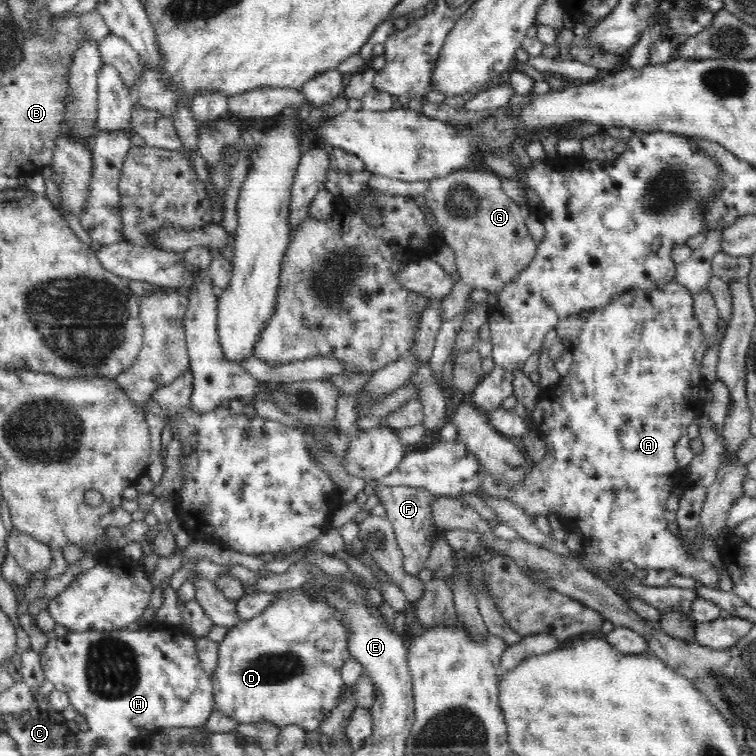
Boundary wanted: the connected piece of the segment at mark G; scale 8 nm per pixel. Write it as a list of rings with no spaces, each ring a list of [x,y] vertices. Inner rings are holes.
[[[456,170],[454,174],[446,174],[442,178],[436,178],[429,182],[427,191],[423,194],[427,206],[435,215],[444,242],[455,255],[455,263],[460,279],[455,282],[449,294],[441,298],[442,319],[449,321],[463,310],[470,299],[473,288],[483,288],[493,298],[499,290],[507,285],[517,274],[530,265],[535,256],[536,240],[528,233],[524,224],[524,216],[517,200],[510,198],[502,190],[502,178],[491,170],[472,172],[468,170]]]

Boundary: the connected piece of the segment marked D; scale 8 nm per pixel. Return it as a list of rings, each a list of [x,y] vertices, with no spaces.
[[[288,589],[276,593],[276,600],[265,608],[258,616],[250,620],[240,621],[236,626],[230,627],[227,630],[227,635],[222,642],[218,643],[218,662],[217,667],[213,670],[211,675],[213,688],[213,708],[220,710],[222,714],[230,716],[232,720],[238,723],[256,723],[266,721],[279,727],[288,725],[298,725],[306,732],[315,731],[320,726],[321,720],[328,714],[329,710],[334,709],[334,705],[338,697],[346,690],[347,686],[342,681],[340,669],[348,658],[350,658],[350,651],[348,651],[347,626],[343,625],[343,614],[339,610],[334,610],[331,606],[326,606],[319,598],[310,596],[303,592],[303,590]]]

